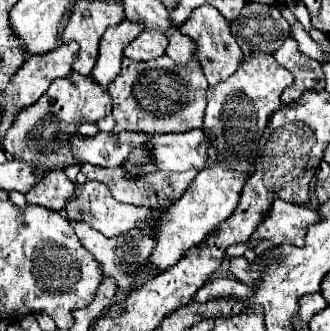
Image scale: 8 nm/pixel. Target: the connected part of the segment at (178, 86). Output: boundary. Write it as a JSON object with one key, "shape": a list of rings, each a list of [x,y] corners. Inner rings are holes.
{"shape":[[[161,56],[149,62],[123,60],[119,76],[107,86],[113,98],[113,118],[115,134],[123,130],[147,132],[147,134],[177,134],[185,130],[203,128],[203,114],[207,106],[207,80],[203,76],[201,64],[197,60],[189,62],[185,68],[175,66],[171,58]]]}

